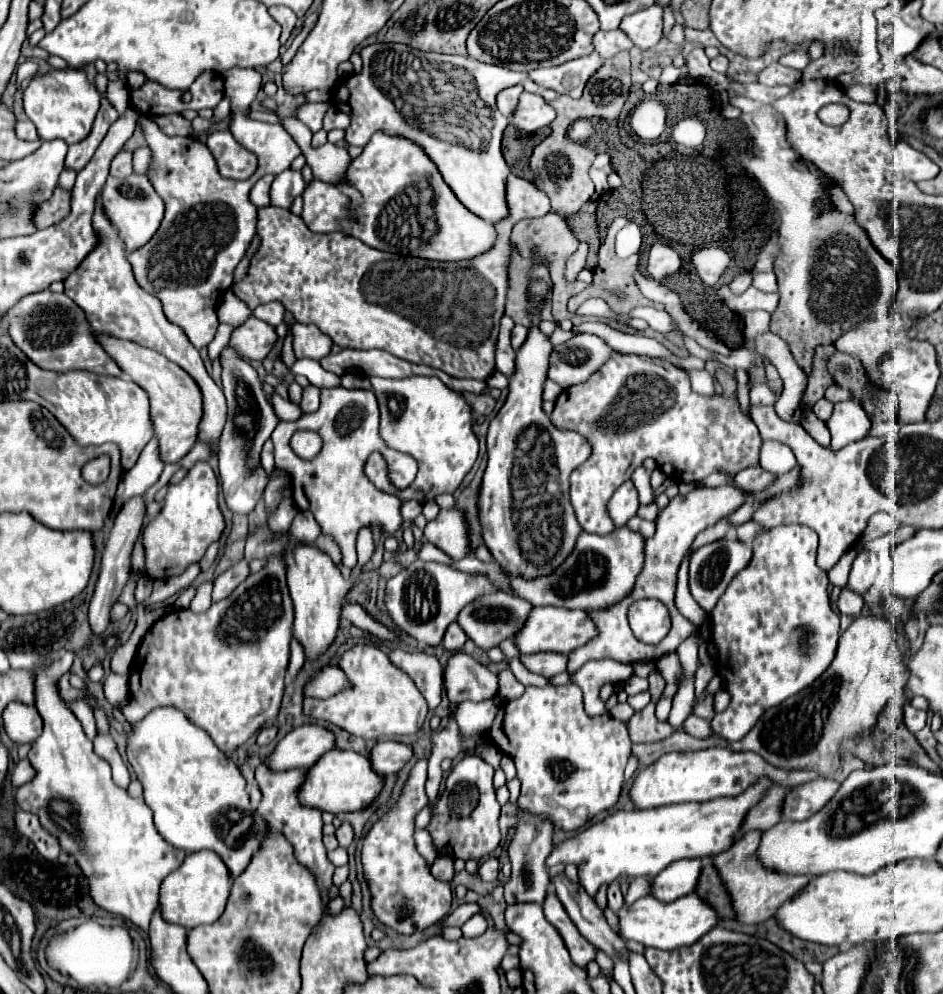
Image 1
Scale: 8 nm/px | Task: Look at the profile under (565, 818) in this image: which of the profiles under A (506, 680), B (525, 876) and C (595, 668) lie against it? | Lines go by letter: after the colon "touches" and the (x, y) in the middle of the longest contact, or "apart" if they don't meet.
A: touches (516, 697)
B: touches (538, 818)
C: touches (582, 701)

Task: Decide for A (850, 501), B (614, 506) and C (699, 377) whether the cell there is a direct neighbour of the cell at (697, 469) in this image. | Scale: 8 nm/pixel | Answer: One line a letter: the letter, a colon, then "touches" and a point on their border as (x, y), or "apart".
A: touches (757, 428)
B: touches (609, 500)
C: touches (696, 391)

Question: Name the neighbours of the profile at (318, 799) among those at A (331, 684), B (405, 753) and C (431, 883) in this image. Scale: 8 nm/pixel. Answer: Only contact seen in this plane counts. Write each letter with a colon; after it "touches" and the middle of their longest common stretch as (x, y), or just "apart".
A: apart
B: touches (374, 769)
C: apart

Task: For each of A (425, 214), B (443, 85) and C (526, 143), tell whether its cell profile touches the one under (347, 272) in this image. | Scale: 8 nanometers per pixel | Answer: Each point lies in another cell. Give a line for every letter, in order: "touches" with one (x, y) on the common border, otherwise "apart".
A: touches (397, 253)
B: touches (505, 200)
C: touches (522, 177)

